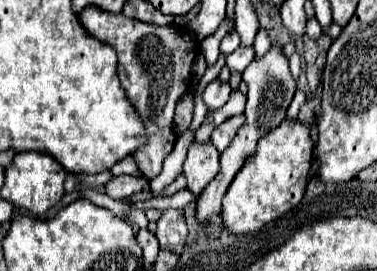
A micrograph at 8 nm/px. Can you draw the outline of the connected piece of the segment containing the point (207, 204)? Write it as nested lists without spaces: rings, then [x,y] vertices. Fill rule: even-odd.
[[[272,45],[270,51],[264,57],[254,59],[252,65],[246,67],[242,77],[248,83],[246,125],[238,131],[232,145],[220,155],[220,171],[218,171],[218,175],[214,177],[214,181],[210,181],[210,185],[206,185],[206,189],[200,193],[200,197],[196,201],[196,219],[200,223],[206,223],[212,215],[220,215],[222,197],[224,197],[228,185],[232,183],[234,175],[240,171],[244,161],[254,153],[254,149],[258,145],[258,139],[262,135],[266,135],[270,129],[278,127],[286,119],[286,109],[288,109],[288,105],[290,105],[290,101],[294,97],[294,91],[296,91],[296,79],[290,73],[288,57],[284,55],[280,45]]]

